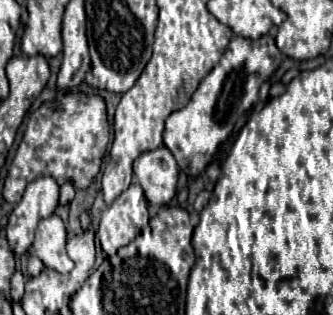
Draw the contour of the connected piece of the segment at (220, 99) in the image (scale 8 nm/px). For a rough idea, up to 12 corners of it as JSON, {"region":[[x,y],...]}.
{"region":[[234,35],[164,145],[198,177],[254,107],[282,53]]}

